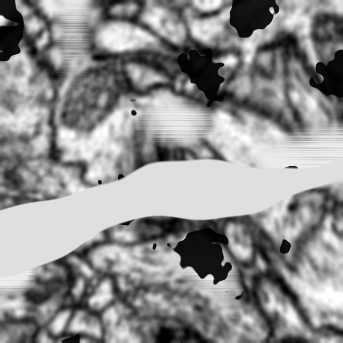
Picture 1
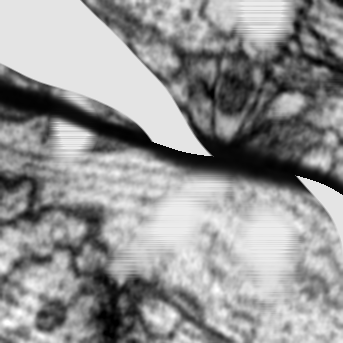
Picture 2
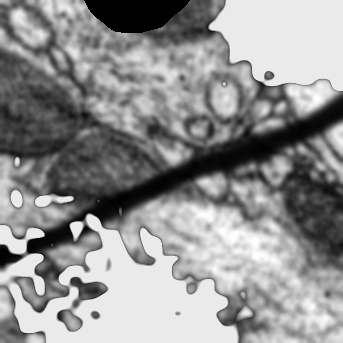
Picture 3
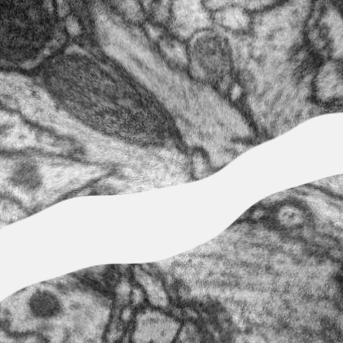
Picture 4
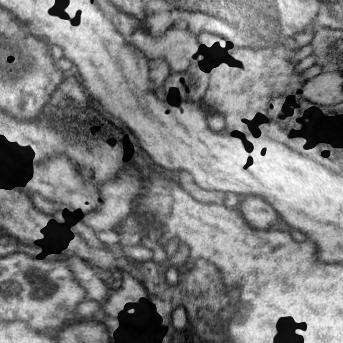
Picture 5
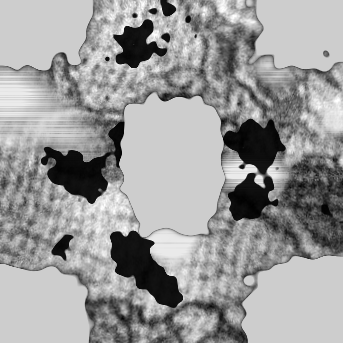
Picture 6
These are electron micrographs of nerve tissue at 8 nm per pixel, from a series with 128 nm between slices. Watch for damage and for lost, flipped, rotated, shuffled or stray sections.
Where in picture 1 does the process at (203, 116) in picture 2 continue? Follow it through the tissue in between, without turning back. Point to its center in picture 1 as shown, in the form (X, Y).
(117, 9)

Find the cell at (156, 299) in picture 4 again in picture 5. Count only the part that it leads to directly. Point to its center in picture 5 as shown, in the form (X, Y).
(138, 254)

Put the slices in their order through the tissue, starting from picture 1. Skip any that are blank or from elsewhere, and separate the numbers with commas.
1, 5, 4, 2, 3, 6

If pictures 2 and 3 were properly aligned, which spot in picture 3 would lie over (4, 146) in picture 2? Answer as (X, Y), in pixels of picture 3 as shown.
(2, 191)

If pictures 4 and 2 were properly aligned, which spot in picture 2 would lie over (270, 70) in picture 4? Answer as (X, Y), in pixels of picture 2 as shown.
(302, 78)

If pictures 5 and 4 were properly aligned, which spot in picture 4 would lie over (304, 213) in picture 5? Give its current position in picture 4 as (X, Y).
(322, 229)

